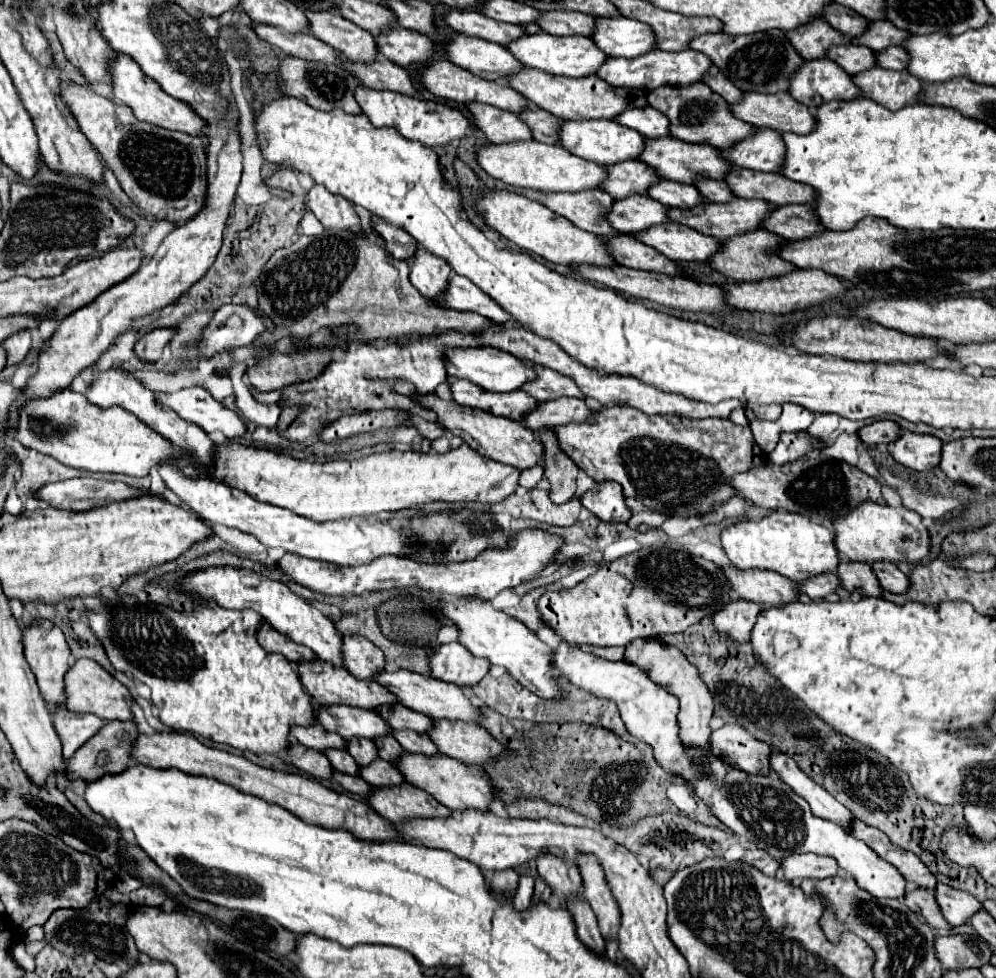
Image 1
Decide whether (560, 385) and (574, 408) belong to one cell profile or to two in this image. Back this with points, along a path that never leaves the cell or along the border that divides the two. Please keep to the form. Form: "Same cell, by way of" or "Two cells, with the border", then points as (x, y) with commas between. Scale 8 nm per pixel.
Two cells, with the border (537, 402), (551, 401), (552, 399), (558, 399), (558, 397), (563, 396), (586, 400)

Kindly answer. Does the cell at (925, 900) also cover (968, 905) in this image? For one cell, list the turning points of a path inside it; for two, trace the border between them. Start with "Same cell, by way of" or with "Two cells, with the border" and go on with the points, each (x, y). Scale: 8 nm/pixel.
Two cells, with the border (934, 891), (943, 916), (953, 926)

